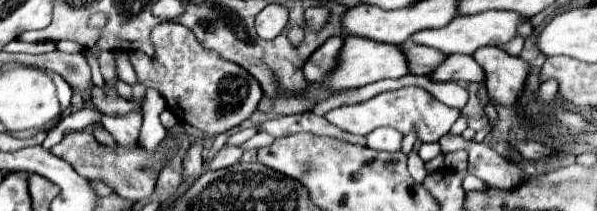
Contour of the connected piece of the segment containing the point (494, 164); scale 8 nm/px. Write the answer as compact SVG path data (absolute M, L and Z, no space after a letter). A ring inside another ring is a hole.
M483 143L471 145L471 161L467 169L471 175L483 179L495 189L511 189L511 185L519 185L525 177L525 171L519 165L503 159L497 151Z

